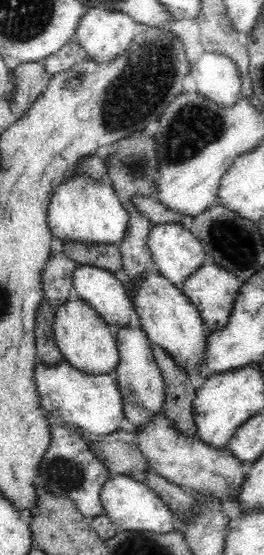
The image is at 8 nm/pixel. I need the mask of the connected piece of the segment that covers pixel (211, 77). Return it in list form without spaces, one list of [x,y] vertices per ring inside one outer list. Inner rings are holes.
[[[204,53],[192,69],[198,93],[220,107],[234,105],[241,96],[242,78],[238,66],[220,53]]]

